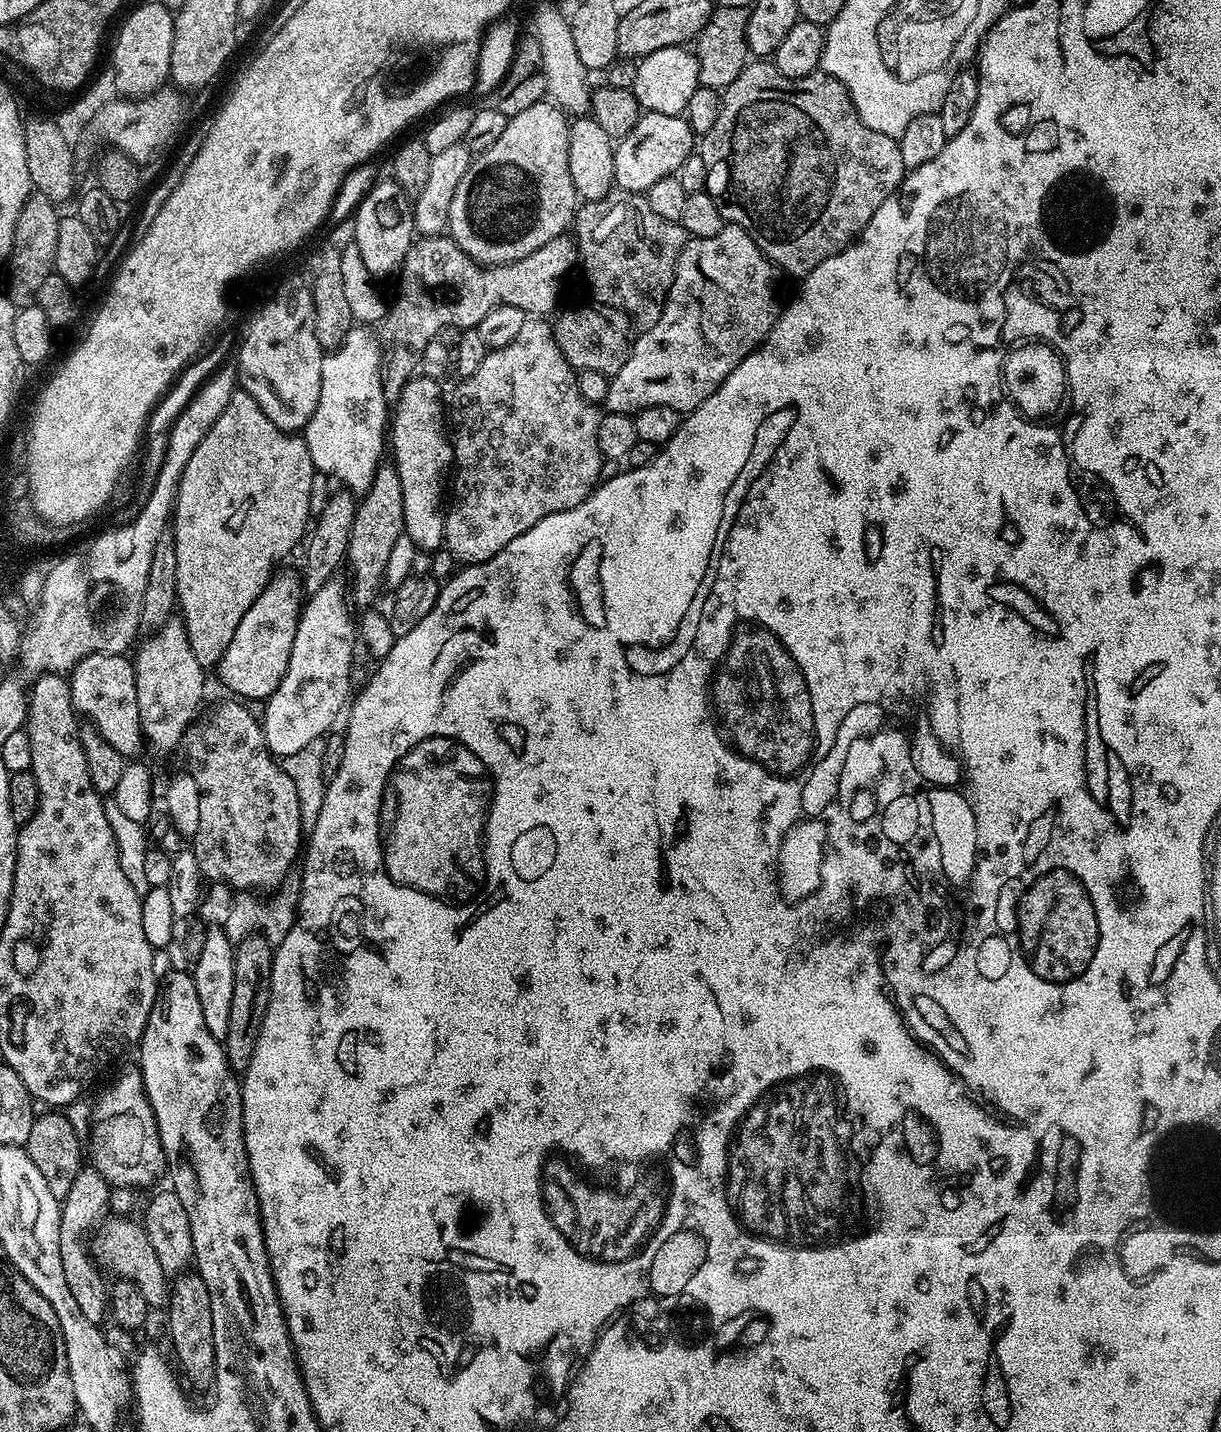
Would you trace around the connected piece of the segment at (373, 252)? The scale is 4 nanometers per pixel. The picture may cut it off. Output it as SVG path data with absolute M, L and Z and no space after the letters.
M377 179L371 190L365 194L354 212L356 220L356 240L354 246L360 251L362 262L373 278L388 276L401 267L407 252L412 248L418 233L412 217L413 201L396 179Z

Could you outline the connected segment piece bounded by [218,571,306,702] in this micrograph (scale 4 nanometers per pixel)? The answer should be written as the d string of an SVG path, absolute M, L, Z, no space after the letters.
M277 571L269 577L254 606L242 614L242 622L238 622L238 630L234 630L234 638L230 646L226 646L226 654L218 665L220 680L232 691L229 693L244 702L264 702L274 694L274 690L278 690L290 662L294 634L298 630L305 599L306 589L299 575L287 576Z

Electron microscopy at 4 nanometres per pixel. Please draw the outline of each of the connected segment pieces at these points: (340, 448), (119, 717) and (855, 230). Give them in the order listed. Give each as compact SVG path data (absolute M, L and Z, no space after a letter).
M366 324L353 326L343 340L342 345L335 352L323 355L322 386L318 406L314 414L308 419L308 424L302 429L302 439L308 447L312 459L313 469L333 472L344 482L343 487L356 490L360 484L360 476L372 478L382 467L380 455L386 452L386 429L390 424L390 400L384 395L384 377L382 369L385 367L385 353L383 341L379 333Z
M93 654L71 673L72 705L81 717L89 718L103 737L121 752L132 758L140 748L142 731L136 697L136 670L131 663L124 664L123 655Z
M748 63L742 70L742 74L738 74L738 78L734 78L734 82L730 82L730 86L723 89L718 110L718 122L714 122L714 126L709 132L703 133L702 140L706 147L712 148L706 152L707 159L714 164L716 160L717 166L724 171L724 176L728 179L724 184L724 189L718 192L716 202L722 218L729 225L746 230L746 234L750 234L750 238L754 238L754 242L761 252L772 261L777 269L785 268L790 275L797 276L797 278L807 276L810 270L814 270L814 266L818 266L818 262L826 262L826 258L847 248L868 225L870 218L874 218L874 210L878 210L878 206L882 206L882 202L886 202L886 198L895 196L896 189L899 188L906 175L899 139L895 136L878 134L878 130L870 130L870 126L866 126L866 122L862 122L862 118L856 113L856 107L850 98L848 88L842 86L842 82L838 82L838 78L829 76L823 70L817 70L811 72L809 76L791 80L777 70L775 63Z

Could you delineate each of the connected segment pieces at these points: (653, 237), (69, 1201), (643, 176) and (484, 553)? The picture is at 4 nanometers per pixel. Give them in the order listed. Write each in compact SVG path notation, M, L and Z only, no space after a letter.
M647 195L640 200L616 204L596 228L584 232L584 248L579 252L584 276L596 299L593 301L606 308L622 310L641 329L649 328L662 314L685 243L683 226L654 214Z
M81 1170L78 1178L74 1178L74 1186L70 1186L70 1194L66 1194L66 1198L62 1201L60 1209L61 1214L61 1236L60 1236L60 1253L62 1254L62 1270L66 1270L66 1286L70 1286L70 1294L74 1294L74 1302L78 1302L78 1310L82 1310L82 1318L86 1318L86 1322L94 1325L101 1323L106 1316L106 1284L100 1278L101 1273L97 1270L93 1261L90 1259L89 1253L86 1251L86 1244L82 1242L81 1233L92 1223L98 1216L100 1208L107 1204L108 1193L110 1188L100 1176L90 1170Z
M645 111L636 128L615 145L615 187L624 192L647 194L654 182L662 182L662 178L679 173L682 162L693 155L692 139L693 130L683 115L670 116Z
M544 318L525 319L524 325L518 330L518 334L514 334L514 340L501 348L489 350L486 358L482 358L482 366L478 366L478 370L474 370L472 376L463 377L459 381L460 385L452 392L450 439L456 477L453 478L452 476L450 480L452 504L450 506L449 503L444 517L443 547L447 550L449 548L461 560L459 562L461 565L481 564L494 558L494 554L498 554L498 550L502 550L507 544L514 542L514 538L518 538L518 534L526 534L526 530L530 530L530 526L542 522L542 518L546 518L550 514L558 514L578 506L592 493L593 488L601 483L600 464L602 465L602 457L600 446L596 441L597 417L592 417L593 409L588 401L581 397L576 381L576 372L569 364L568 359L564 357L560 343L556 340L553 325L547 324L547 322L548 320Z

